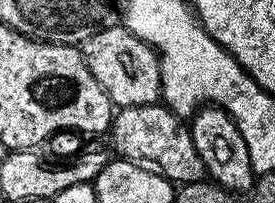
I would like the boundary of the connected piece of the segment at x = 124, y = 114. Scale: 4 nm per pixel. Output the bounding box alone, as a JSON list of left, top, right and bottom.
[108,103,206,186]

